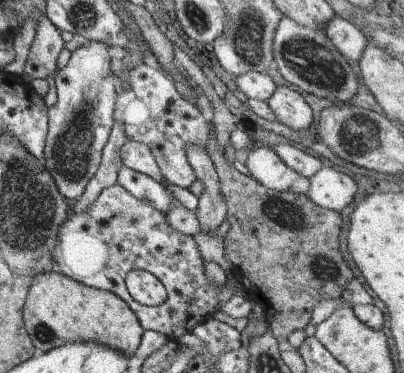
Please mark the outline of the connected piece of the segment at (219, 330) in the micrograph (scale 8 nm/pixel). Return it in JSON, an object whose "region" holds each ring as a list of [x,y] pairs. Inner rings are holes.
{"region":[[[213,318],[198,323],[193,332],[204,342],[213,356],[242,348],[241,331]]]}

